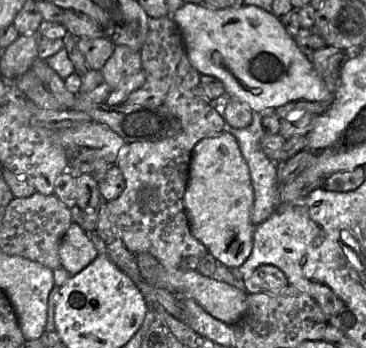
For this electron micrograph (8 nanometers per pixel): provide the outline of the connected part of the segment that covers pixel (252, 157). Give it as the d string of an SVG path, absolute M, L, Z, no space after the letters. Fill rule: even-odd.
M252 112L252 122L246 128L234 128L225 121L223 125L223 131L232 134L239 146L241 154L248 166L251 184L253 187L253 206L251 211L251 222L256 227L260 223L264 222L280 204L280 182L278 180L277 171L278 163L269 159L261 148L260 140L265 134L262 128L261 119L262 113Z

